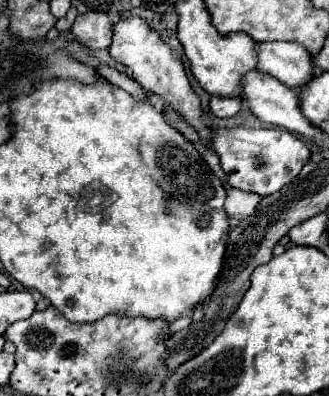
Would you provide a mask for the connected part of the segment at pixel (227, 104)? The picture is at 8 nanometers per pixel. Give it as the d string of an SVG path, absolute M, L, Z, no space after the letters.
M212 96L210 100L210 110L218 118L228 118L234 116L242 106L242 100L238 96Z

